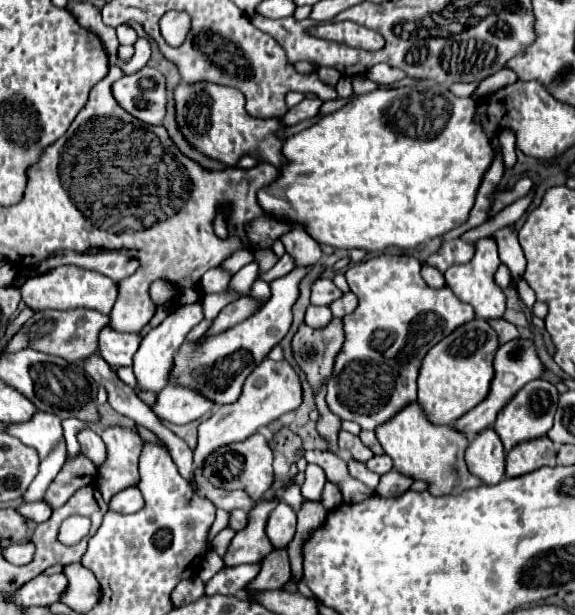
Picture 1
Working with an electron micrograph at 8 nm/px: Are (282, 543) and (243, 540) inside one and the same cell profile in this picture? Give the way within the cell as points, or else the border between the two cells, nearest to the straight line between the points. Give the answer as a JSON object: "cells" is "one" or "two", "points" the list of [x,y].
{"cells":"two","points":[[274,549],[266,535],[265,528],[268,517],[276,508],[276,505],[278,505],[279,499]]}

